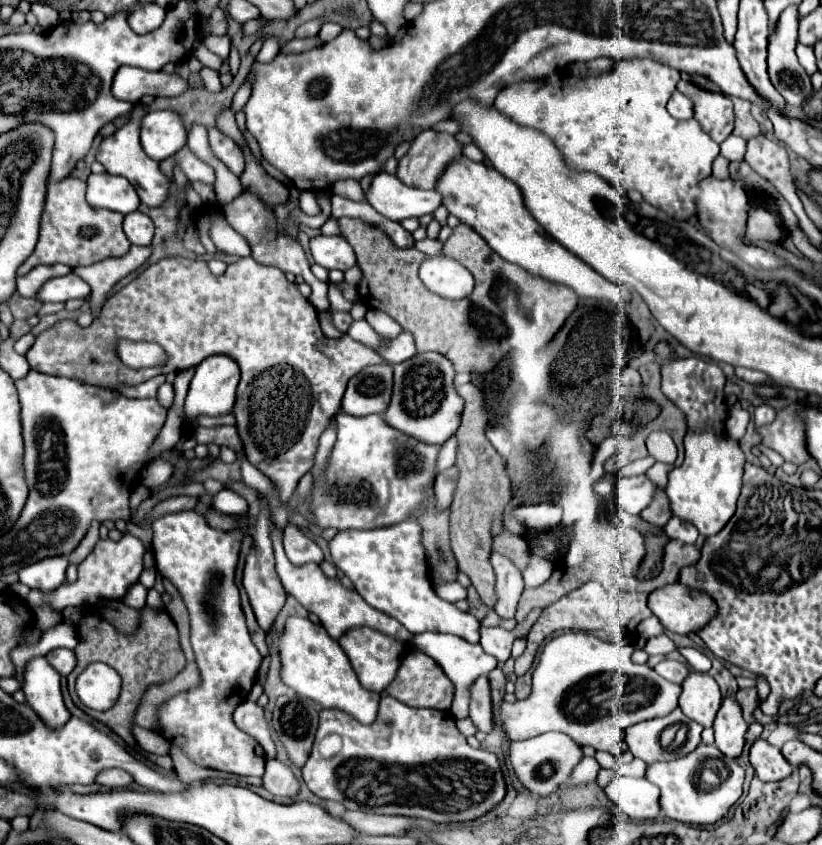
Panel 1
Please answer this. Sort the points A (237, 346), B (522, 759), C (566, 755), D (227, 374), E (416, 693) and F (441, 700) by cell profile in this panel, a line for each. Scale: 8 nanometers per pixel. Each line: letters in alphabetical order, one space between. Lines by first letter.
A
B C
D
E F

